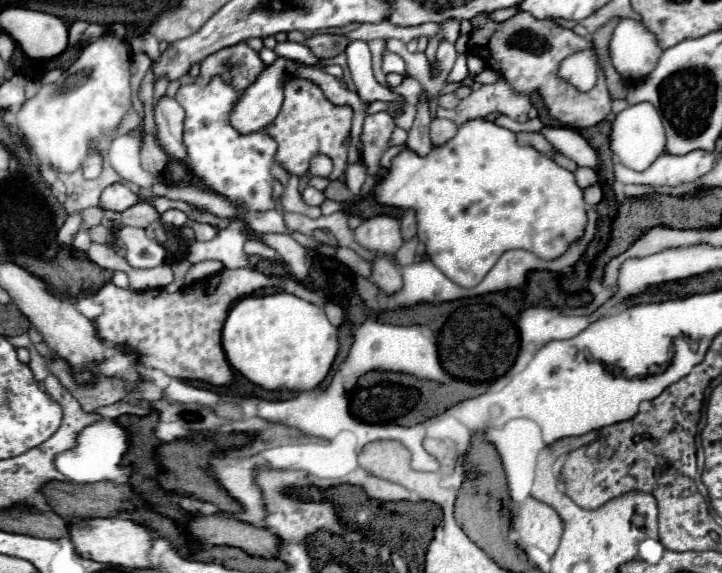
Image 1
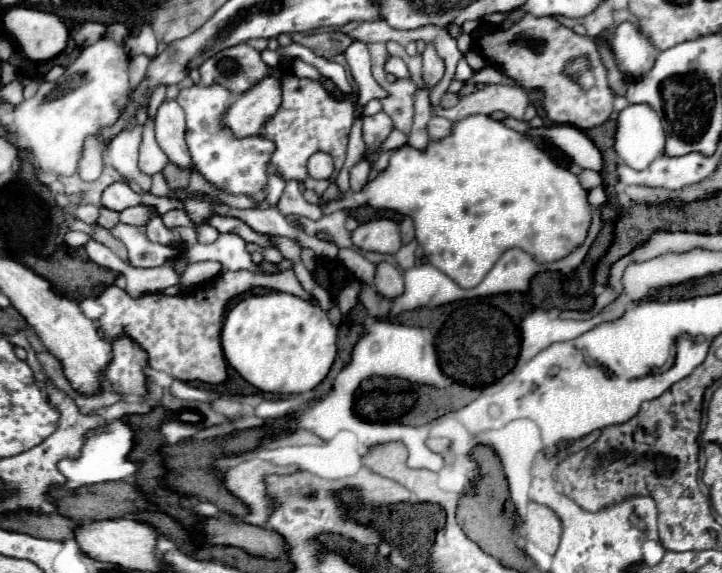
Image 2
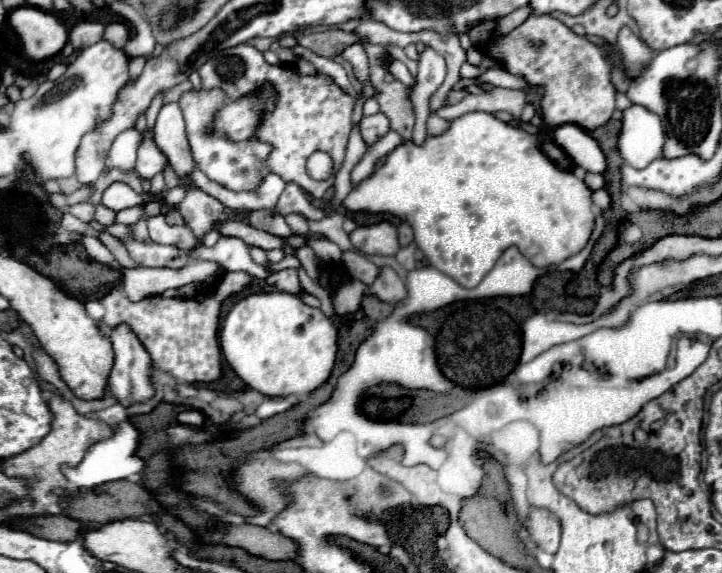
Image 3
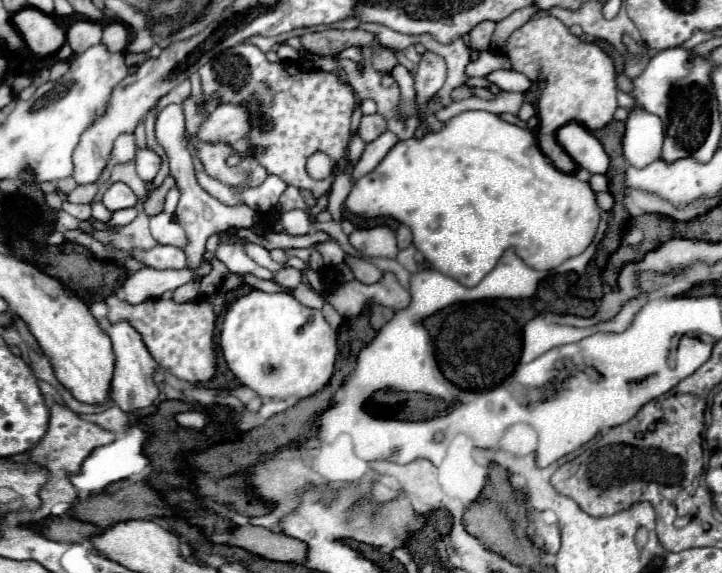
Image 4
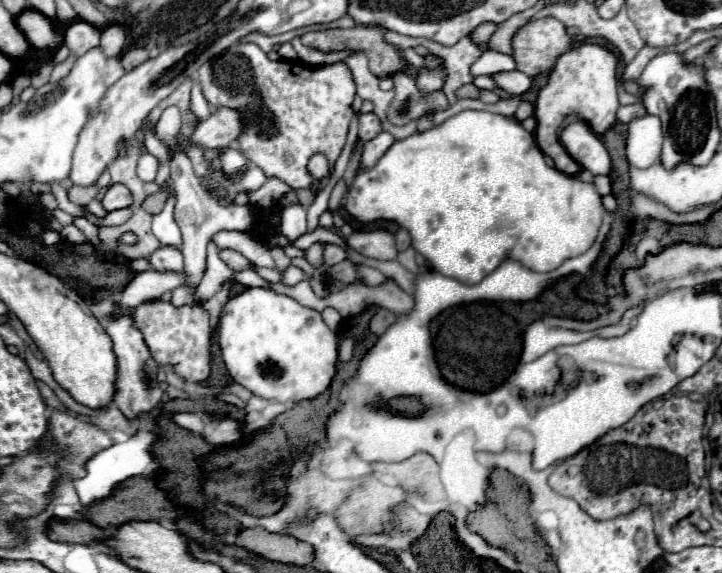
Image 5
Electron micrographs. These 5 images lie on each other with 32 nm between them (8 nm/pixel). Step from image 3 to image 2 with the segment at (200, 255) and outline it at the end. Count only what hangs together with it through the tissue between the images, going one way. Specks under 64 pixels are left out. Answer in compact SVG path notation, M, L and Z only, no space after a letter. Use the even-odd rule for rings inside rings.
M220 234L214 244L194 244L188 250L188 260L216 260L224 270L250 270L262 274L262 268L250 260L246 242L236 234Z

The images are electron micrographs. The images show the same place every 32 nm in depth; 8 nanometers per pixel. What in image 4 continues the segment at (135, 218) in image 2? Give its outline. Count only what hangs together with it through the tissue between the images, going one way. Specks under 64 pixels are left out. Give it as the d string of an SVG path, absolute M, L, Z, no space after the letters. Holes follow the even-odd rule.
M136 208L116 210L116 212L112 212L112 218L106 222L106 226L122 226L122 224L128 224L134 216L136 216Z

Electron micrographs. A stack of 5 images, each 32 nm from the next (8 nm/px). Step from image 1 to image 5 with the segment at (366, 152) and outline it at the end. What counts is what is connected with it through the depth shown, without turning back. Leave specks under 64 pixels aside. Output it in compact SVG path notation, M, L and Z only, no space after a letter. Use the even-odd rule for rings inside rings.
M362 112L358 116L358 124L360 124L358 126L358 138L362 138L362 140L370 140L376 134L380 134L380 120L374 112L368 112L368 114Z

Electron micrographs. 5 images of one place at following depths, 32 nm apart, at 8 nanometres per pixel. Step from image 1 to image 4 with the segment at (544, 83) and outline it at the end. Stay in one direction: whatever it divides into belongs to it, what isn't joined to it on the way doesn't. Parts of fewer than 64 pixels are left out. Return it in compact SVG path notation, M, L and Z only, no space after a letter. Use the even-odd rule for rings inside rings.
M530 18L522 28L518 28L508 40L506 56L516 72L526 74L530 80L546 80L542 96L538 100L538 146L562 172L576 172L576 164L556 142L556 130L566 122L576 120L588 130L602 130L614 120L618 108L616 102L616 68L614 60L594 42L582 42L568 32L568 28L552 18ZM542 26L542 30L540 30Z

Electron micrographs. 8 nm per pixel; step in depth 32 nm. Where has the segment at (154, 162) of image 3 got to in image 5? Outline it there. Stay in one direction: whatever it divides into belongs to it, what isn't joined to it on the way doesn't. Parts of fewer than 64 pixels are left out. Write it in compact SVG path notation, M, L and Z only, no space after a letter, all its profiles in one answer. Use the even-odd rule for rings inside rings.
M142 152L138 160L138 178L142 182L152 182L156 178L156 172L158 172L158 160L152 154Z

